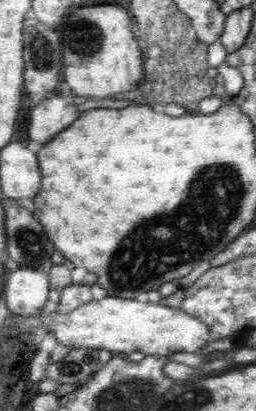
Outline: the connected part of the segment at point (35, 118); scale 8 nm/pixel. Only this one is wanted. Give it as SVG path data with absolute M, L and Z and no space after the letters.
M61 94L40 102L32 111L29 135L39 144L49 144L79 120L81 108Z

